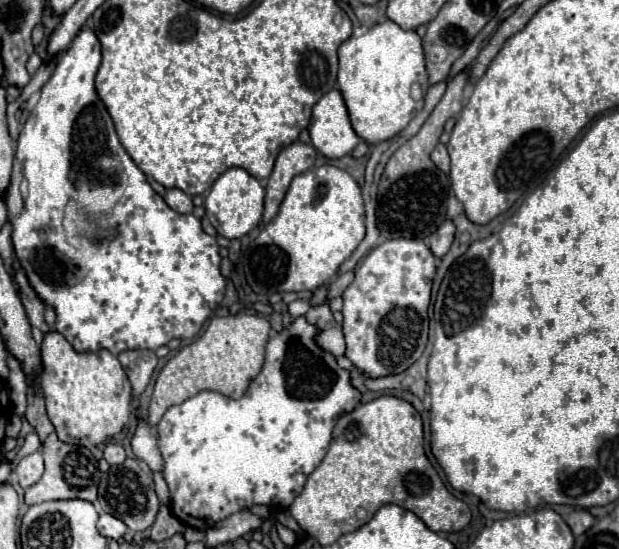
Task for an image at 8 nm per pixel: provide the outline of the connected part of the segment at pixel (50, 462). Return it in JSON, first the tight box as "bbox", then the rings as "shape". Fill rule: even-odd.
{"bbox":[24,434,100,506],"shape":[[[50,434],[42,444],[42,456],[44,456],[46,470],[44,470],[44,476],[26,490],[24,502],[28,506],[48,502],[48,500],[74,500],[74,498],[96,502],[100,470],[98,470],[98,460],[92,456],[88,448],[64,444],[58,440],[56,434]]]}

